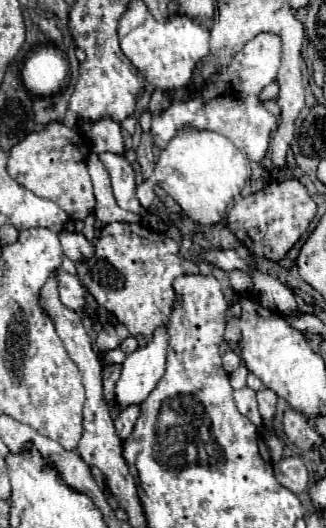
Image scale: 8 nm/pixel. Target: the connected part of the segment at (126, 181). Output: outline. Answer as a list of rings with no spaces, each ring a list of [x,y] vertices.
[[[104,152],[100,156],[100,160],[108,168],[108,174],[110,174],[110,180],[112,180],[112,190],[114,190],[114,198],[116,198],[118,206],[124,208],[124,210],[136,212],[136,214],[146,214],[144,208],[140,206],[138,198],[136,198],[136,176],[134,176],[134,168],[126,160],[126,156]]]

